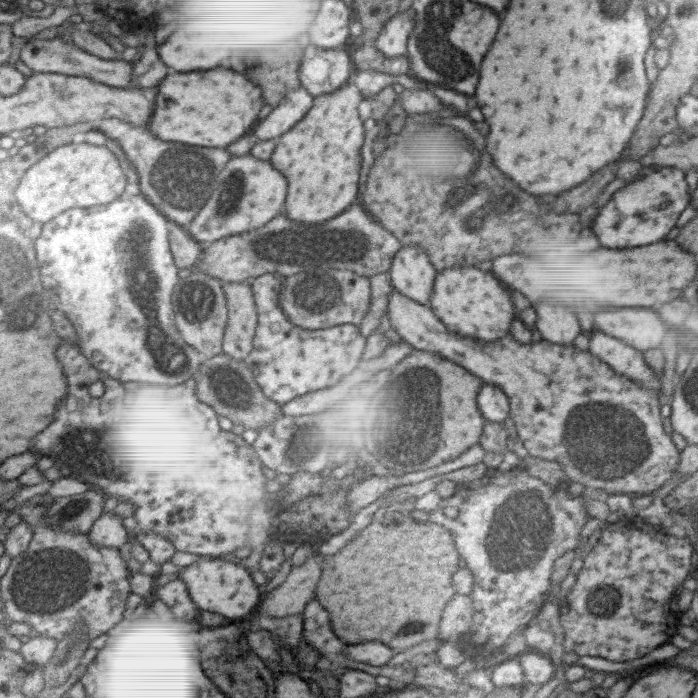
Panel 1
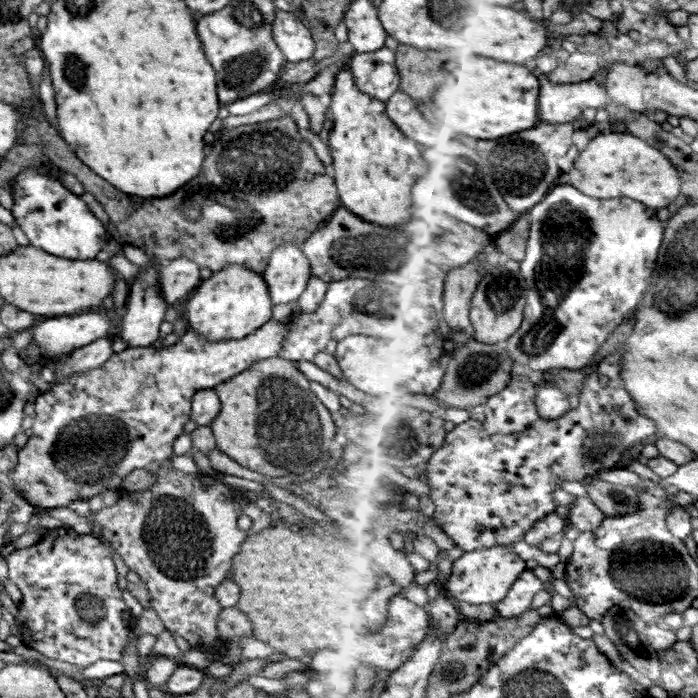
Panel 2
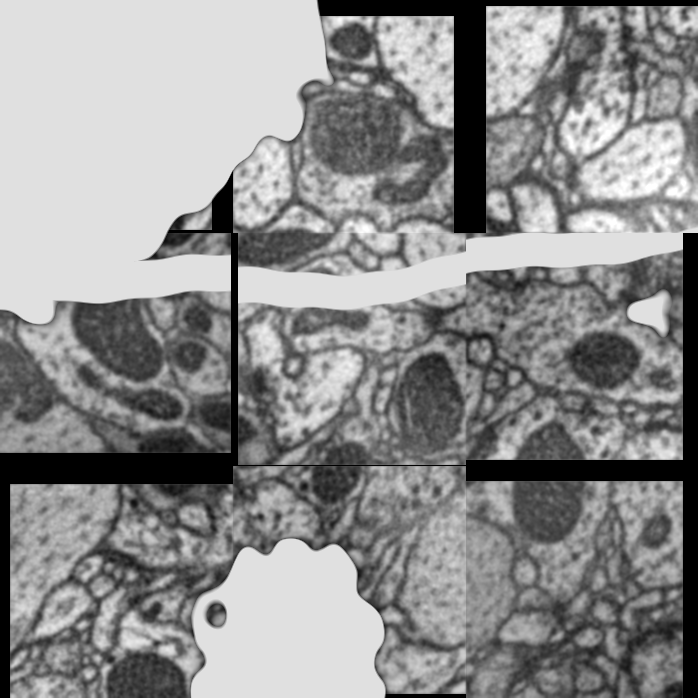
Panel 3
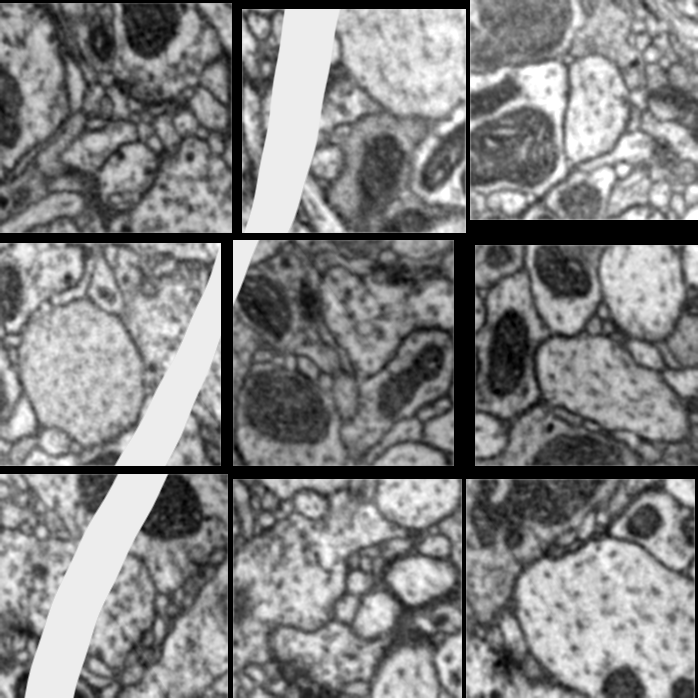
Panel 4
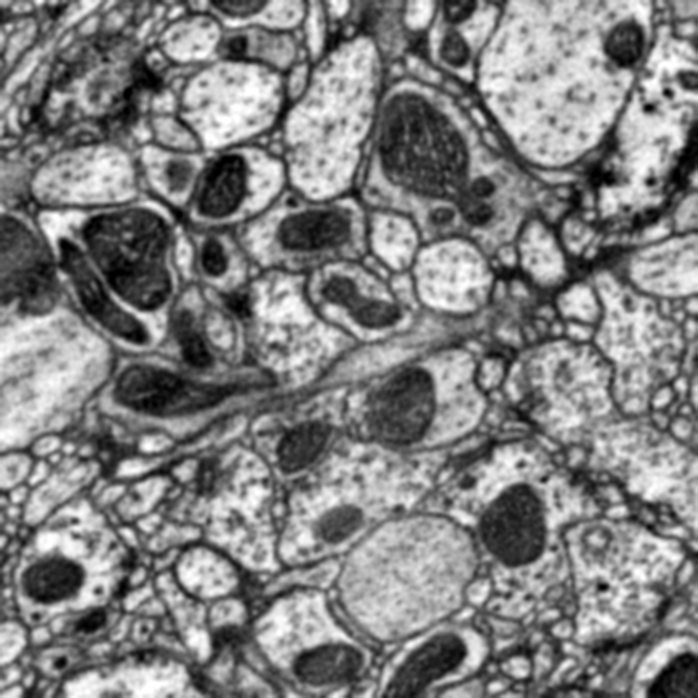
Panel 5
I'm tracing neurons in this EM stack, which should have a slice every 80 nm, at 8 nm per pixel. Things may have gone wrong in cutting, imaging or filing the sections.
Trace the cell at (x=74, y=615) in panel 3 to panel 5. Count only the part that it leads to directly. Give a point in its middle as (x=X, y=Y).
(x=12, y=469)

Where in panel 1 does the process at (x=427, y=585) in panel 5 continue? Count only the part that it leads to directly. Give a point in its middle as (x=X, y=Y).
(x=389, y=585)

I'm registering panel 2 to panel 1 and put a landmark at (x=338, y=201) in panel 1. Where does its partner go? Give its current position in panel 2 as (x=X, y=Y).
(x=357, y=210)

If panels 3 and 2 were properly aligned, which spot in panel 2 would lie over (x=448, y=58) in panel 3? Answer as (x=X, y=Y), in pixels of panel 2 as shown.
(x=153, y=119)

